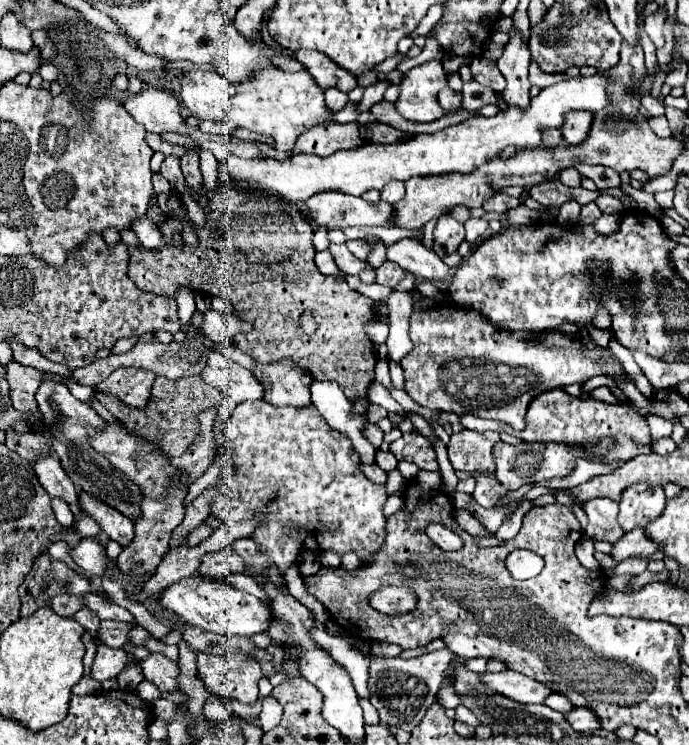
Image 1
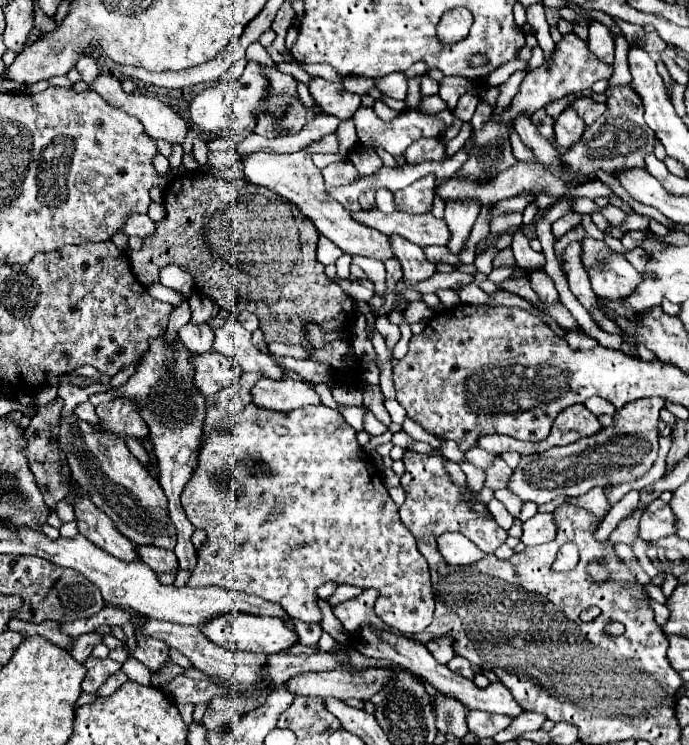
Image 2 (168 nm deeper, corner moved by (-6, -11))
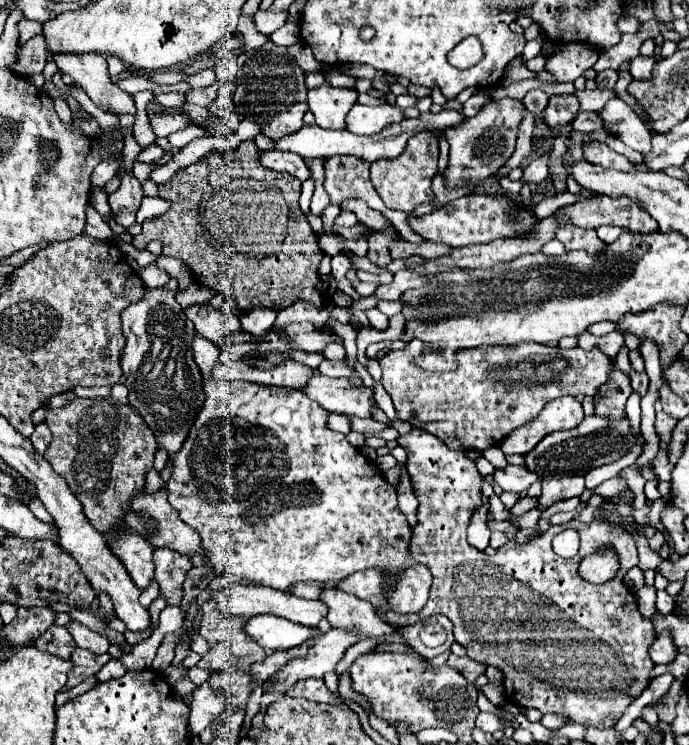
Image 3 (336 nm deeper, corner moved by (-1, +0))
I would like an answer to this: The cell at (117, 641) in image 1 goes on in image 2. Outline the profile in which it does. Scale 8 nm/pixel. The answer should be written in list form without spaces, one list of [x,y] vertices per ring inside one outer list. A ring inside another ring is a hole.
[[[86,633],[86,635],[80,635],[74,639],[74,647],[70,649],[70,655],[74,655],[74,659],[78,663],[84,663],[84,659],[90,655],[92,647],[96,647],[98,643],[102,643],[106,635],[102,633]]]

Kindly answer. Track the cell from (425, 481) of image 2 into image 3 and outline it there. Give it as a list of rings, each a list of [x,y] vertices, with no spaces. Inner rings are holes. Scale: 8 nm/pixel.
[[[413,428],[411,434],[399,436],[399,446],[407,450],[407,470],[411,476],[411,486],[415,490],[415,496],[419,500],[417,508],[417,526],[413,528],[413,538],[409,542],[409,554],[411,561],[405,567],[414,564],[425,564],[433,576],[429,600],[425,608],[417,614],[409,616],[395,616],[390,608],[382,589],[391,585],[394,581],[394,572],[387,572],[385,568],[377,565],[365,568],[365,572],[357,572],[349,576],[347,580],[341,580],[337,584],[339,590],[355,594],[363,600],[369,600],[375,609],[380,610],[389,618],[393,626],[407,626],[415,622],[429,618],[431,614],[443,614],[453,622],[453,634],[455,642],[461,644],[467,650],[467,656],[493,664],[503,670],[505,674],[505,694],[509,702],[515,702],[523,708],[537,708],[543,714],[563,714],[571,718],[571,722],[579,722],[583,726],[595,726],[595,728],[609,728],[615,726],[615,722],[623,716],[627,706],[647,688],[649,684],[649,672],[653,668],[653,662],[649,662],[647,648],[655,640],[653,636],[653,622],[649,618],[643,618],[637,608],[637,598],[633,600],[633,592],[623,584],[623,576],[627,570],[639,564],[635,542],[629,534],[621,532],[619,528],[611,528],[609,522],[603,518],[595,518],[591,524],[583,524],[579,520],[561,524],[561,526],[549,526],[543,534],[537,538],[531,538],[527,544],[509,542],[509,546],[501,546],[495,556],[487,556],[479,552],[477,548],[471,548],[467,542],[467,526],[475,510],[481,506],[481,476],[475,468],[475,462],[467,458],[467,454],[453,452],[441,444],[435,436],[429,432]],[[565,528],[575,528],[581,536],[581,546],[577,556],[573,558],[561,558],[553,552],[551,540],[555,534],[559,534]],[[613,546],[613,552],[619,560],[617,576],[611,578],[605,584],[589,584],[579,576],[579,564],[583,558]],[[581,612],[589,612],[583,624],[581,632]],[[611,618],[619,618],[619,624],[613,624]],[[583,634],[583,636],[581,636]],[[521,644],[531,644],[535,648],[521,648]]]

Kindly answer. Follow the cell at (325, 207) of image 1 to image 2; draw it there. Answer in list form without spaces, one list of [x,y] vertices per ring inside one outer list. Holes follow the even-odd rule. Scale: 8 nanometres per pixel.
[[[360,209],[360,211],[352,211],[350,215],[354,215],[354,221],[370,229],[376,229],[384,235],[400,235],[420,247],[446,245],[450,239],[450,231],[444,219],[436,219],[432,213],[410,215],[404,211],[400,213],[396,211],[392,215],[386,215],[380,209],[370,209],[370,211]]]

